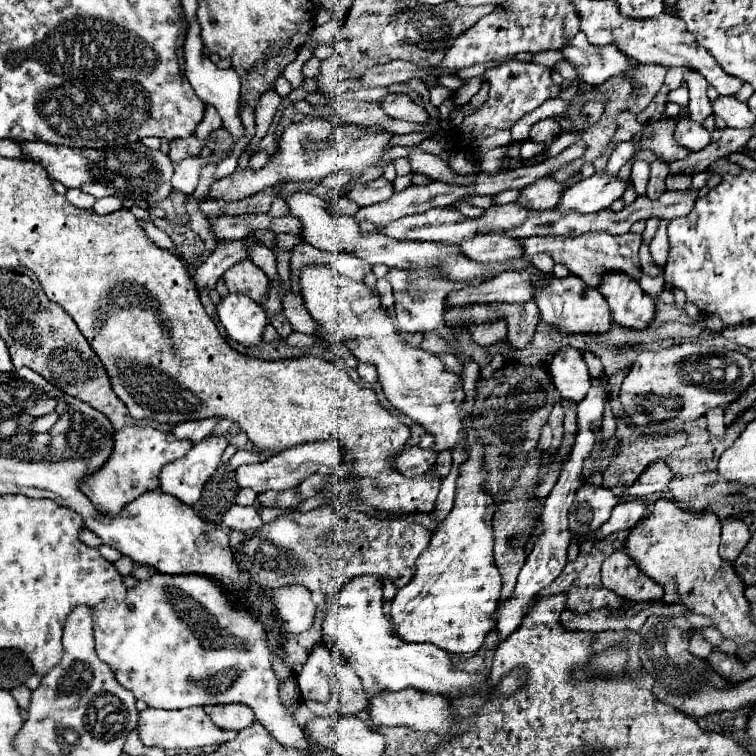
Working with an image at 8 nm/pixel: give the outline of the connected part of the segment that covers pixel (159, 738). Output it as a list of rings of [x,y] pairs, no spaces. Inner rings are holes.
[[[146,708],[138,712],[138,736],[142,744],[146,746],[156,746],[162,750],[190,750],[190,748],[204,748],[212,746],[216,742],[228,742],[236,738],[238,732],[220,732],[208,716],[204,714],[202,708],[182,708],[182,710],[156,710],[156,708]]]

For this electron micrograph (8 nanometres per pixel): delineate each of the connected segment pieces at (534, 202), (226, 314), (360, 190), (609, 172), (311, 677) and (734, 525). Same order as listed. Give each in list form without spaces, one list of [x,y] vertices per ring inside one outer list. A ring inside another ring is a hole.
[[[540,178],[520,190],[516,204],[532,210],[552,210],[556,206],[556,200],[560,200],[560,192],[564,192],[564,188],[560,188],[558,182]]]
[[[228,294],[220,300],[216,310],[222,326],[232,340],[252,348],[258,348],[264,342],[262,334],[268,318],[264,308],[254,300],[244,294]]]
[[[376,178],[368,184],[356,184],[348,190],[348,198],[354,200],[358,206],[370,206],[376,202],[384,202],[394,194],[394,184],[384,178]]]
[[[634,140],[616,144],[616,148],[612,150],[610,160],[608,160],[606,168],[604,168],[604,174],[606,174],[606,176],[616,176],[618,170],[634,156],[634,148],[636,148],[636,142],[634,142]]]
[[[316,644],[308,660],[302,664],[302,670],[298,672],[298,688],[302,698],[306,700],[320,700],[328,702],[332,686],[336,684],[334,668],[340,660],[340,654],[336,650],[330,650],[326,644]]]
[[[728,516],[722,522],[722,544],[720,544],[720,556],[728,562],[734,562],[736,556],[742,552],[742,548],[750,540],[748,526],[738,516]]]

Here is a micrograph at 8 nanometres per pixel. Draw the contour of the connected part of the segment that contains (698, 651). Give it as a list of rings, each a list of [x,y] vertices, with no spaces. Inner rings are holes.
[[[692,636],[692,640],[690,640],[690,654],[694,654],[696,658],[708,658],[710,652],[712,652],[712,646],[704,638]]]

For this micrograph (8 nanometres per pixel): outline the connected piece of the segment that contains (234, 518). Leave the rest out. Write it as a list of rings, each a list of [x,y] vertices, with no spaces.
[[[234,504],[222,518],[222,524],[232,530],[258,530],[262,526],[260,514],[254,506]]]

